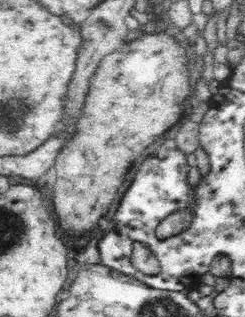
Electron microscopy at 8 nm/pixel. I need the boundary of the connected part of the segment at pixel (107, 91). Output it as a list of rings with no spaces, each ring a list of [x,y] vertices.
[[[165,32],[143,35],[135,33],[128,43],[101,60],[90,79],[81,117],[77,119],[75,135],[71,137],[71,141],[67,141],[54,163],[56,175],[59,177],[55,177],[55,183],[51,186],[53,209],[54,215],[57,215],[58,227],[61,227],[64,233],[77,237],[93,229],[97,221],[109,211],[135,159],[141,157],[151,143],[158,141],[167,129],[177,123],[188,105],[186,97],[193,94],[189,86],[188,63],[183,47]]]

